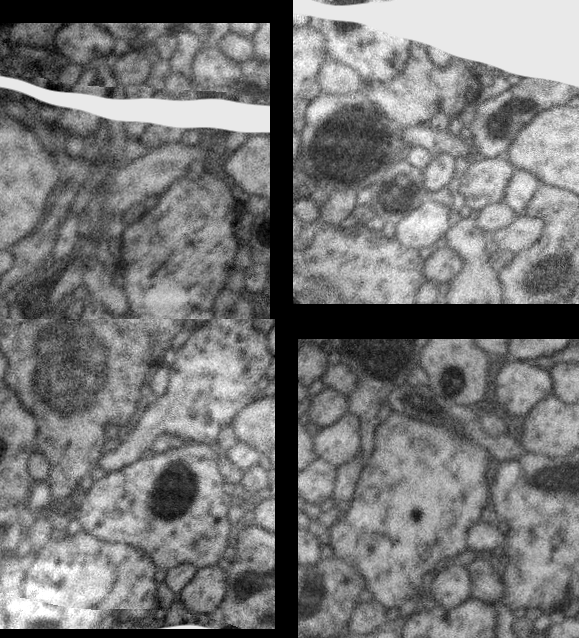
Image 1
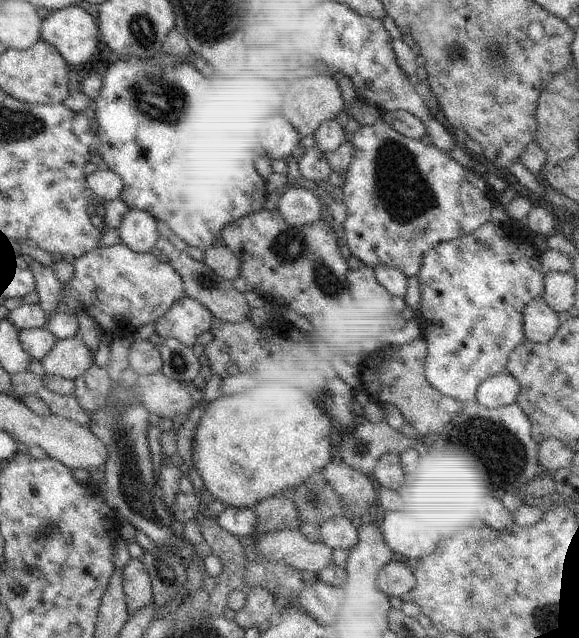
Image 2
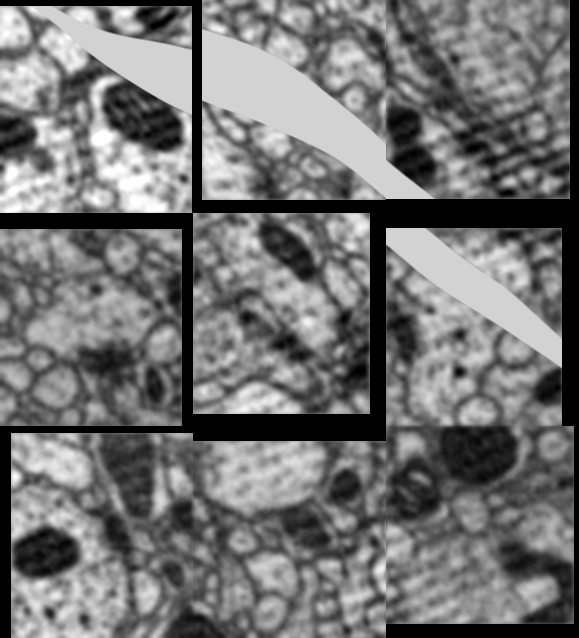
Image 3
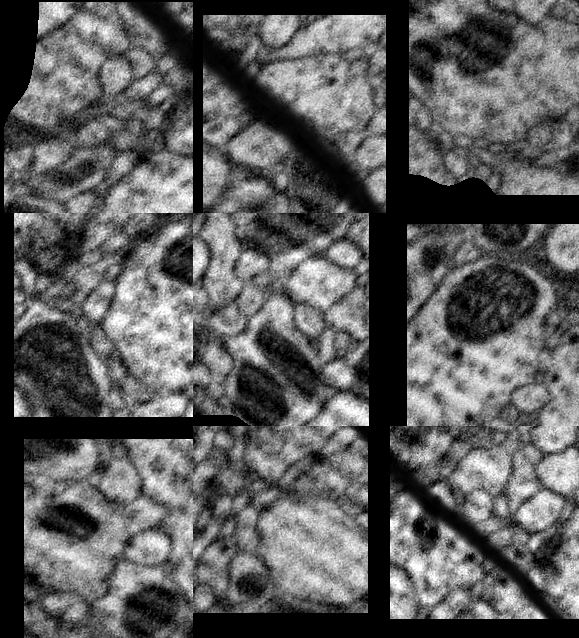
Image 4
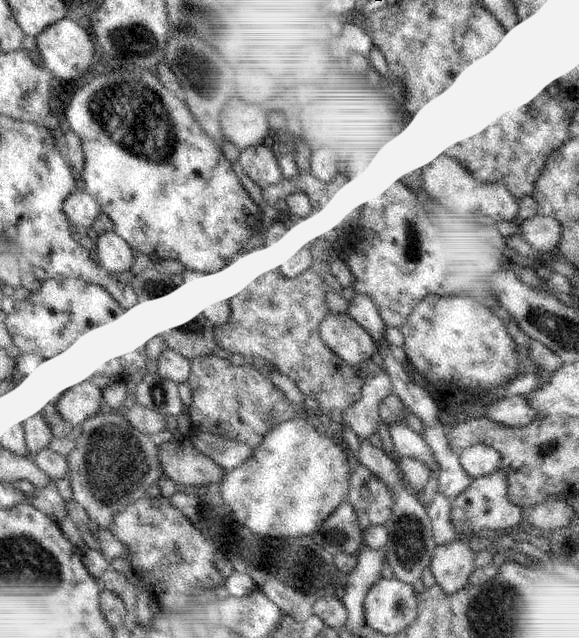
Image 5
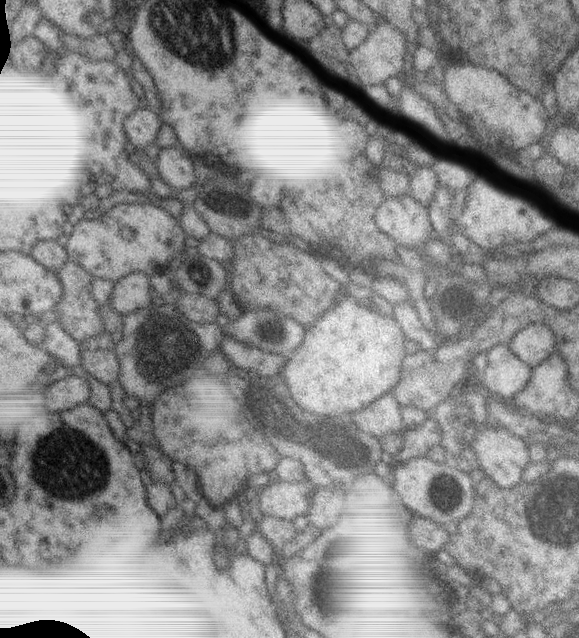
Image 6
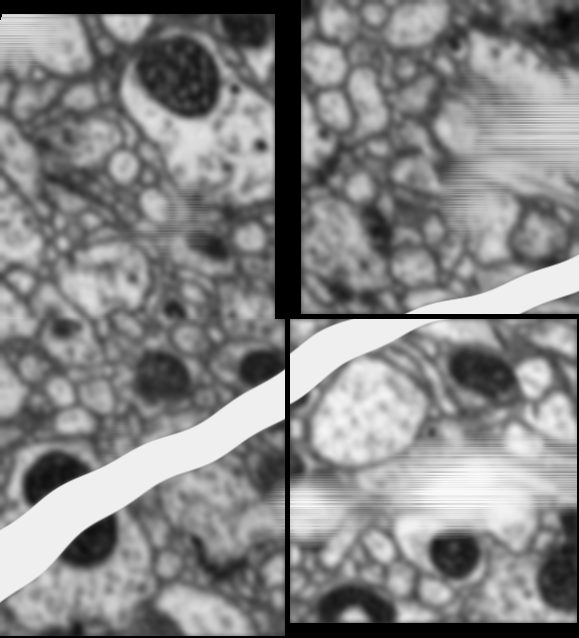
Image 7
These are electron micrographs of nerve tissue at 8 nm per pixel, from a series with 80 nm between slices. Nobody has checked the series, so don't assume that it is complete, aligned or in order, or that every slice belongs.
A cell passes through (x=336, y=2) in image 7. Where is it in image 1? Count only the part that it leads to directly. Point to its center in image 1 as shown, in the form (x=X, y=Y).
(x=326, y=407)

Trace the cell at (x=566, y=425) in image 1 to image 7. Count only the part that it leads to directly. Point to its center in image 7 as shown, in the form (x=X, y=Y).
(x=59, y=42)

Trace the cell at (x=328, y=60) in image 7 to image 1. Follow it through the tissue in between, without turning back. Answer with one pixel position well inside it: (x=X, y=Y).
(x=337, y=444)

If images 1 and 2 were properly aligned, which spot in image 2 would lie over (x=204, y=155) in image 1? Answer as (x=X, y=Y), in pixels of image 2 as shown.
(x=27, y=428)

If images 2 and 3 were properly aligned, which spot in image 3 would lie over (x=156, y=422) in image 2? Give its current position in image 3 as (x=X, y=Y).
(x=157, y=444)

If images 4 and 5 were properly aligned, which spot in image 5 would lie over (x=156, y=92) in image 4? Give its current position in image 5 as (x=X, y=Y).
(x=495, y=244)

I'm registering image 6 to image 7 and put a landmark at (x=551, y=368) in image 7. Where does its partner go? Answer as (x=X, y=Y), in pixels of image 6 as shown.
(x=556, y=333)

